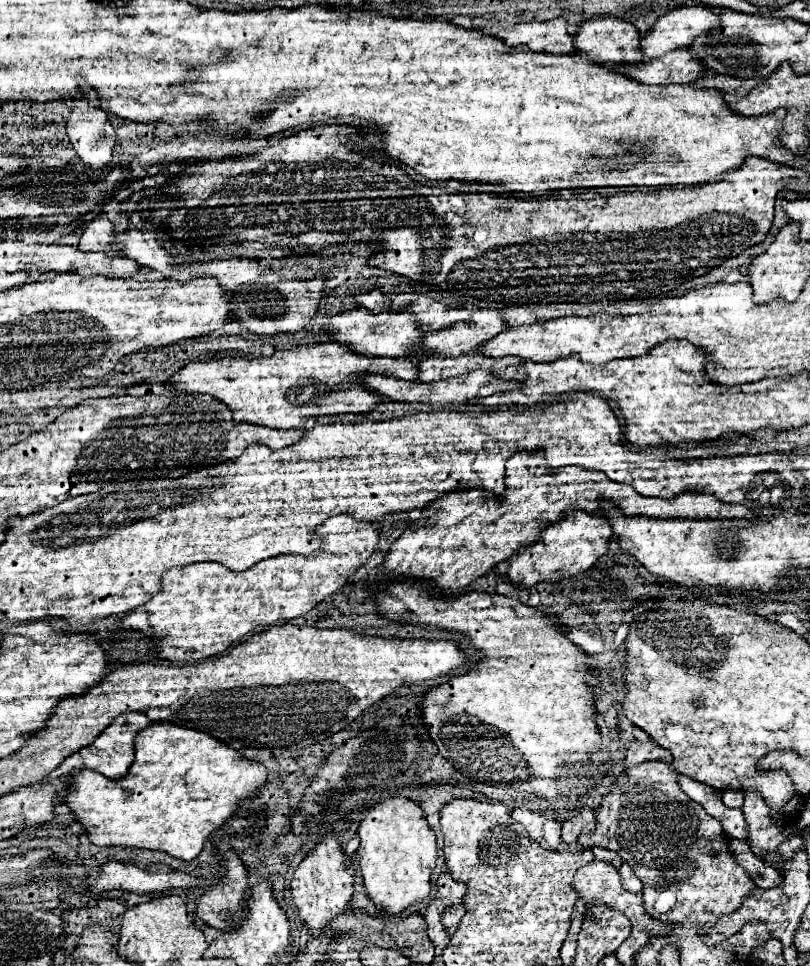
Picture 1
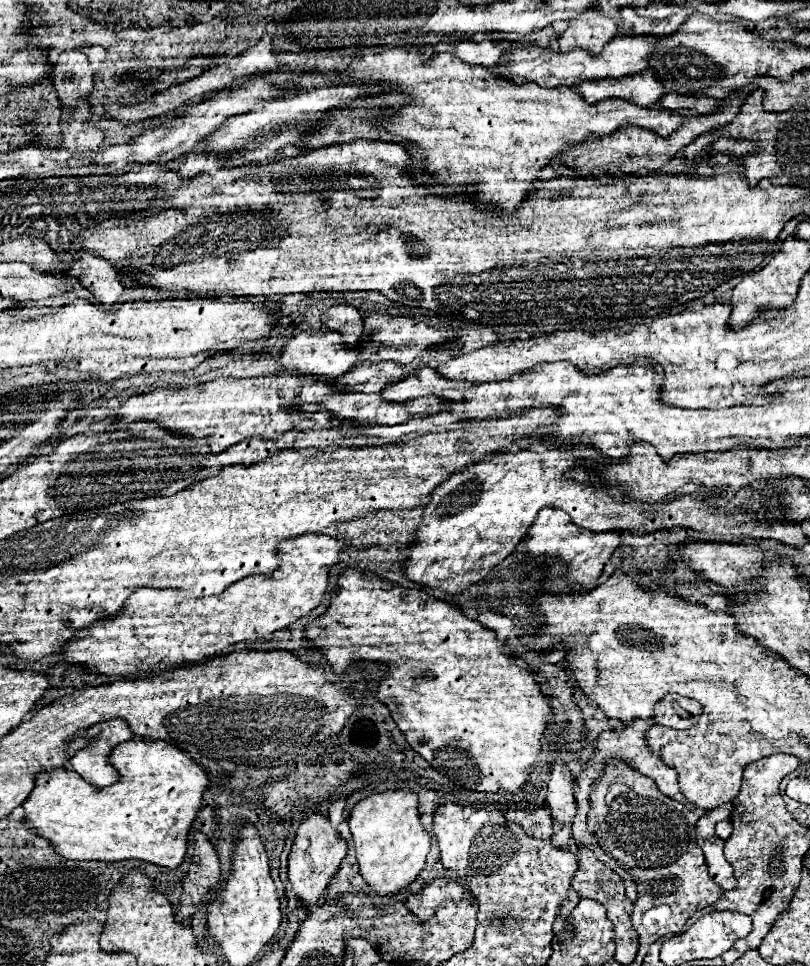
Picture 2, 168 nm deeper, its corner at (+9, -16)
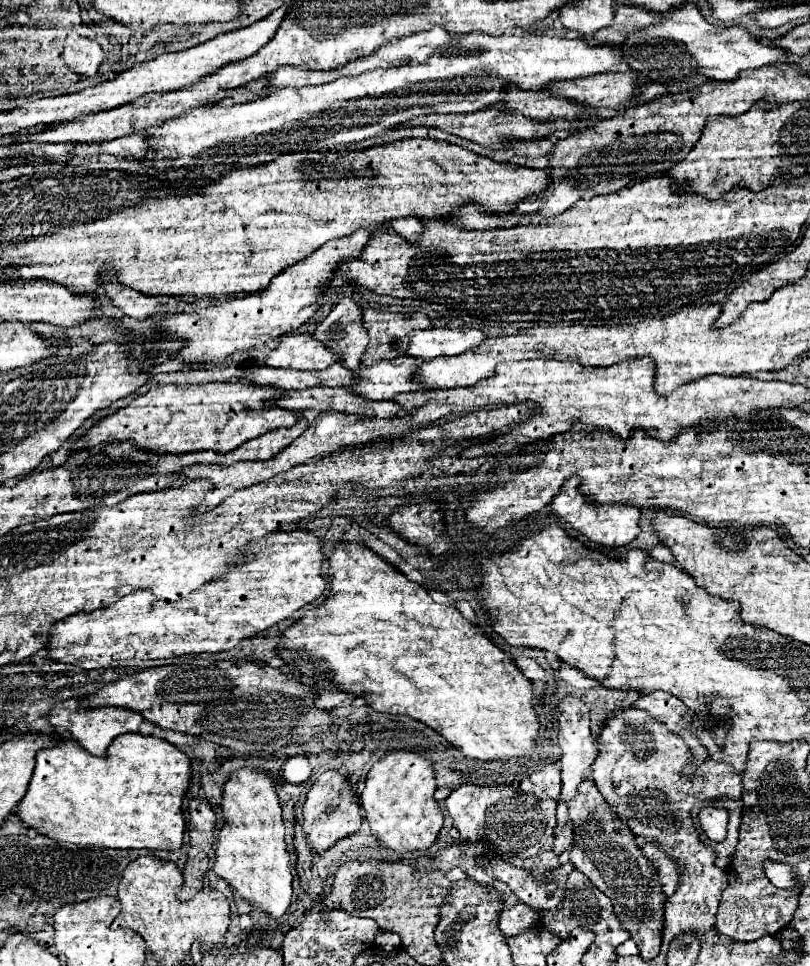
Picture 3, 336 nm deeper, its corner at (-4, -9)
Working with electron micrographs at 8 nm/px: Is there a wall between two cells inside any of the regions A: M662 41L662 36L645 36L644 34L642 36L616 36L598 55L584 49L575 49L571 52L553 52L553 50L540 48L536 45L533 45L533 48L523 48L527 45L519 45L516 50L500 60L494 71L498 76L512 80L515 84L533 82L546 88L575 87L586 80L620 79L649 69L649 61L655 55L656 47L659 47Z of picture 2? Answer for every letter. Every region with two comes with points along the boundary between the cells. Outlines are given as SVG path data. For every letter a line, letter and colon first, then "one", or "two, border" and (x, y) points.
A: one

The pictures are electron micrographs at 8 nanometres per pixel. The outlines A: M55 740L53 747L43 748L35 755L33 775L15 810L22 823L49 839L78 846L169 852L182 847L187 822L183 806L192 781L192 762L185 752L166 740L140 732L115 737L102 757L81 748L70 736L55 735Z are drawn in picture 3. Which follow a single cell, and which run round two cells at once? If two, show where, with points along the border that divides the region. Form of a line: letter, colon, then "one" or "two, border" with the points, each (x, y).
A: one

